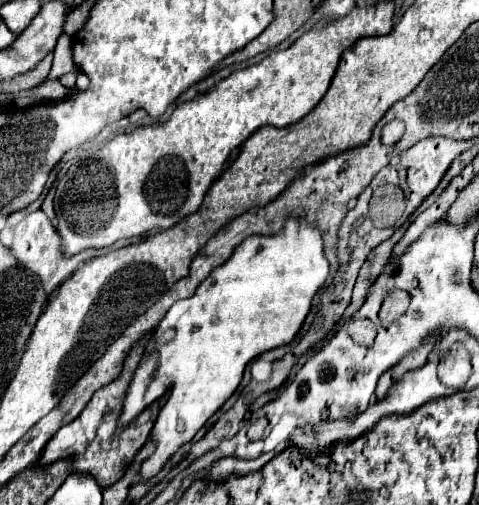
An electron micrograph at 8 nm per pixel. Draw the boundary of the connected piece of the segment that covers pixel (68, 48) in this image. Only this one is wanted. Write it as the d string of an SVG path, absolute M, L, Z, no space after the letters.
M64 34L62 38L58 38L56 50L54 50L54 64L52 64L48 78L58 80L60 76L64 76L72 70L76 70L76 64L72 60L72 38L68 34Z

